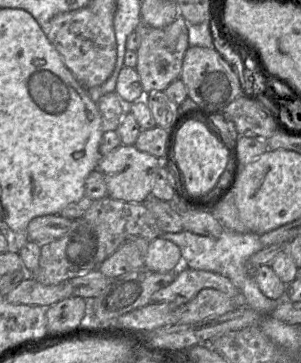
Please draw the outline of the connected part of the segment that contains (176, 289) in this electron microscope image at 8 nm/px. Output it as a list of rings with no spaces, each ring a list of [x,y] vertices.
[[[180,267],[175,280],[151,296],[151,303],[169,303],[169,305],[182,306],[205,288],[219,290],[230,296],[235,306],[247,306],[244,295],[226,277],[205,270],[196,270]]]

